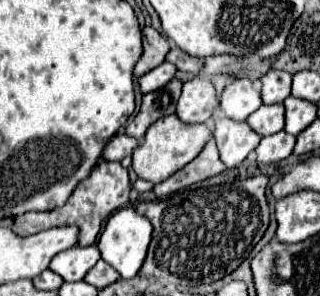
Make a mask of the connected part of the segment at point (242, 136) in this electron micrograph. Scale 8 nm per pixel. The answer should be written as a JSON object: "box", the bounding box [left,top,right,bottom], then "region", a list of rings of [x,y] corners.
{"box":[214,117,260,167],"region":[[[216,117],[214,119],[214,139],[216,139],[216,145],[218,145],[218,151],[220,151],[220,159],[226,167],[236,167],[240,165],[246,155],[250,151],[256,149],[256,145],[260,143],[260,137],[246,125],[246,123],[240,123],[246,121],[234,121],[234,119],[228,119],[228,117]]]}

